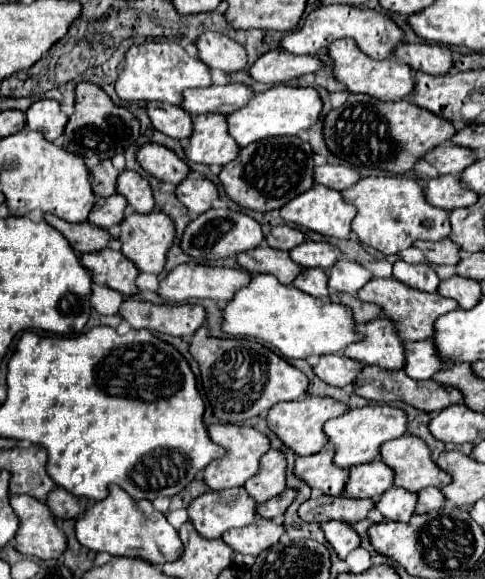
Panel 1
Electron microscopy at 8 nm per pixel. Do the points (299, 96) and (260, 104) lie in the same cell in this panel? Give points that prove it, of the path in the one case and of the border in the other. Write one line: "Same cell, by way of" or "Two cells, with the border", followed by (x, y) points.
Same cell, by way of (279, 104)

